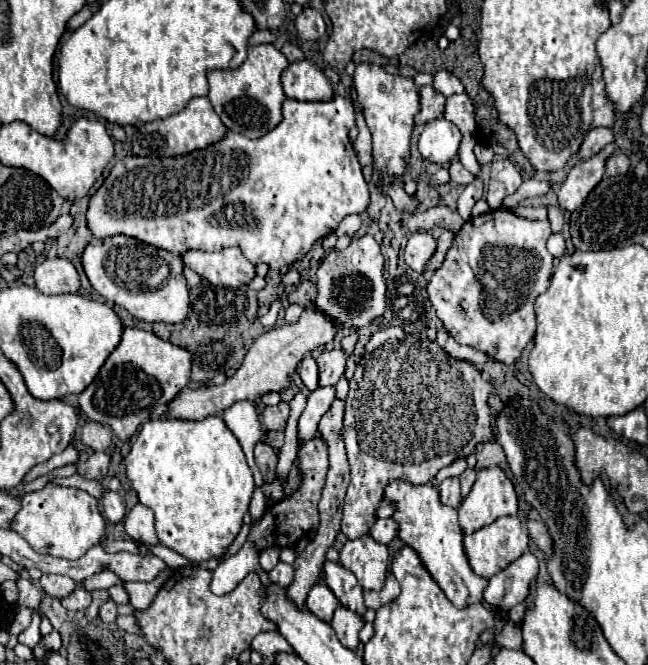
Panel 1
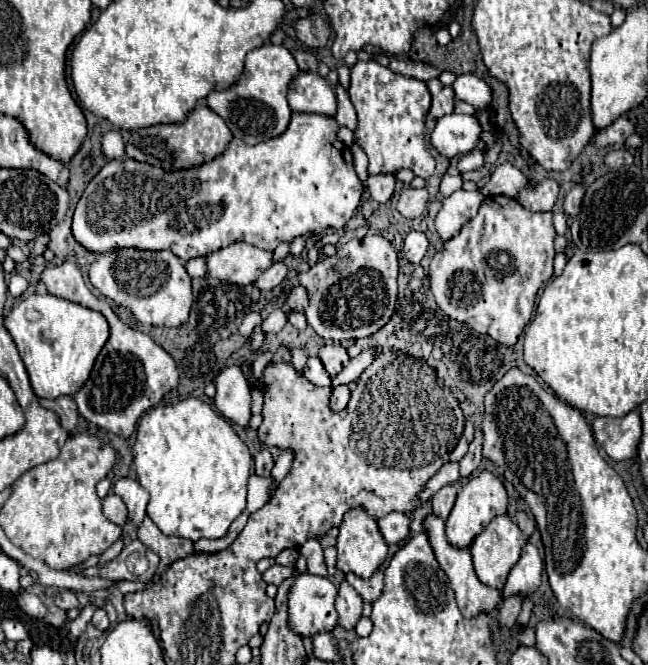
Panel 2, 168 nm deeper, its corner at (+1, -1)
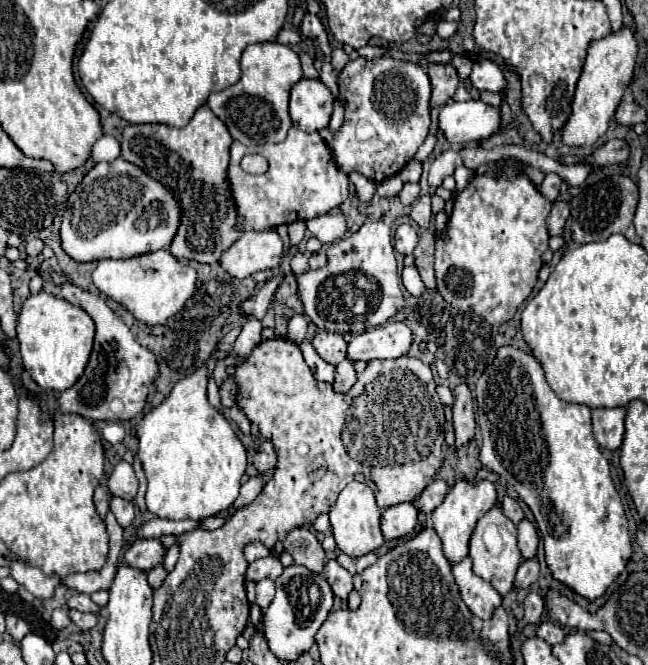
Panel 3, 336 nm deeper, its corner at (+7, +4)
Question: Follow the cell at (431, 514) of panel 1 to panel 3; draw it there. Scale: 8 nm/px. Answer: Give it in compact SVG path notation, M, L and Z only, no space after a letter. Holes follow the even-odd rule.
M466 556L458 564L452 564L452 574L456 578L460 596L468 606L468 610L478 618L484 618L484 620L490 618L492 610L500 606L502 596L488 582L480 580L480 576L472 572L470 556Z

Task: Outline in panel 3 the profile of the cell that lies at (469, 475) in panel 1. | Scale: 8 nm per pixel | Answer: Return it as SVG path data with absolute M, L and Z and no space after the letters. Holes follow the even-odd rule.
M458 386L454 392L456 392L456 404L452 408L452 414L454 414L456 448L462 448L474 438L476 422L474 422L474 410L472 410L472 394L468 386Z

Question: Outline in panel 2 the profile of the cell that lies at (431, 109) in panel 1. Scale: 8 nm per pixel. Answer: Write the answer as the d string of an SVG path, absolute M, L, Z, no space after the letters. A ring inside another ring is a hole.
M430 79L426 85L428 85L430 93L432 93L432 107L430 107L428 117L440 119L440 117L452 113L454 111L454 103L456 103L454 89L450 85L442 85L440 79Z

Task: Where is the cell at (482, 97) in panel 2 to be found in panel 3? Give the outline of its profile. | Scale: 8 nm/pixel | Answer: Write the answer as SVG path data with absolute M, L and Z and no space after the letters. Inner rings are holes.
M490 60L474 64L468 80L480 92L500 92L506 86L502 70L496 64L492 64Z

